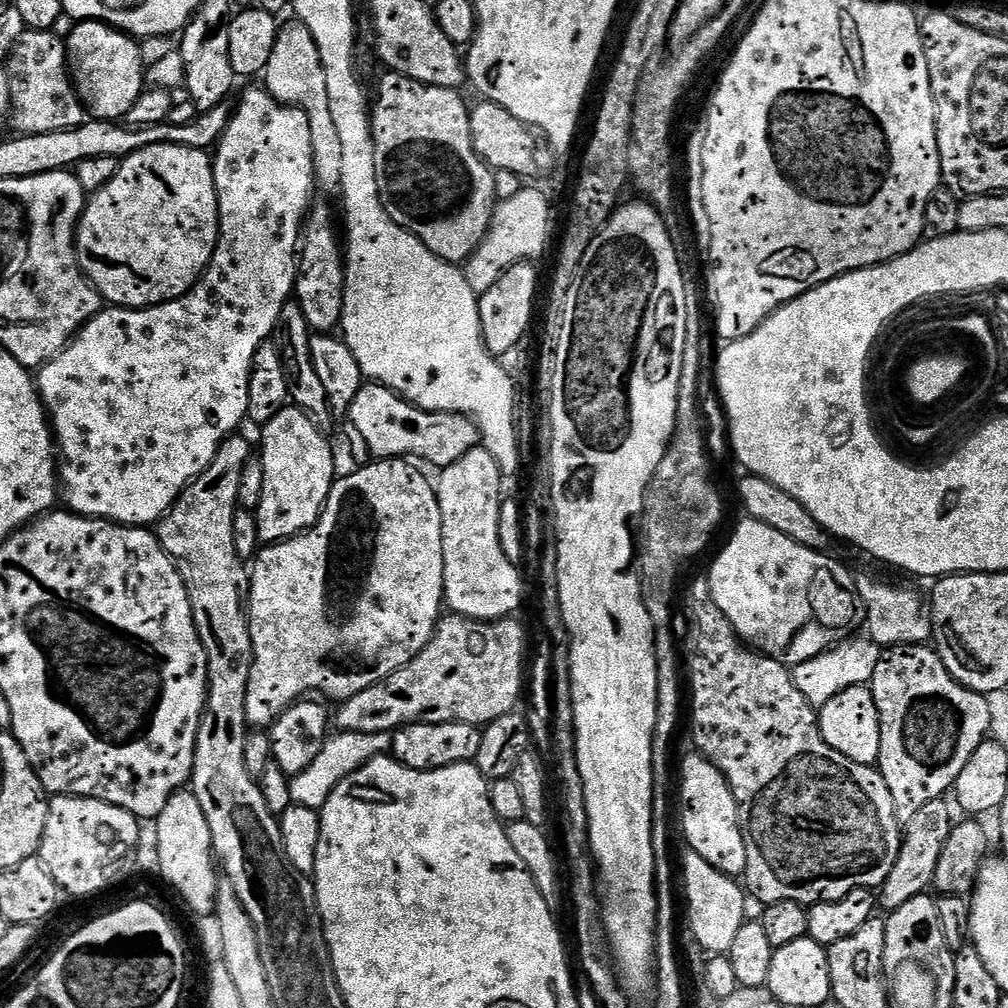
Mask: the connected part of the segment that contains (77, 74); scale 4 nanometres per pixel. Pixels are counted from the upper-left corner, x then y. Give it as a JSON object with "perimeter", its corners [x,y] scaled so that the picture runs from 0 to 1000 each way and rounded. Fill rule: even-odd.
{"perimeter":[[[98,20],[76,23],[65,43],[67,69],[86,114],[96,119],[122,120],[145,87],[145,66],[139,57],[139,44],[119,29]]]}

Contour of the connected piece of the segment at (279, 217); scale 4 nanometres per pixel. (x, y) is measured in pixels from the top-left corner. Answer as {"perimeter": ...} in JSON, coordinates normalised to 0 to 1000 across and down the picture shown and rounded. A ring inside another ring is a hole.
{"perimeter":[[[261,85],[248,88],[239,97],[226,128],[223,126],[218,134],[210,155],[210,172],[216,192],[218,238],[214,241],[206,267],[190,285],[189,290],[177,298],[169,298],[166,302],[157,302],[153,306],[104,305],[75,330],[71,340],[63,349],[39,366],[35,374],[36,384],[41,397],[44,398],[44,407],[48,410],[54,437],[62,453],[58,460],[62,496],[63,499],[63,496],[67,499],[64,501],[76,512],[90,512],[92,516],[109,516],[113,520],[124,522],[154,521],[171,507],[181,489],[209,462],[219,440],[237,426],[234,424],[238,420],[243,420],[246,411],[246,380],[252,351],[273,330],[280,308],[283,302],[291,297],[294,288],[296,247],[299,245],[300,231],[312,202],[310,190],[314,189],[308,117],[298,107],[275,103]]]}

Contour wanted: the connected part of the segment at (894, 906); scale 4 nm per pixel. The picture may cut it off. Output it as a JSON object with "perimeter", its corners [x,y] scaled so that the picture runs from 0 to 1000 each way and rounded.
{"perimeter":[[[934,792],[927,796],[919,796],[907,812],[896,818],[891,843],[891,855],[887,855],[887,863],[879,871],[879,875],[871,882],[871,897],[878,906],[891,903],[891,899],[903,895],[903,891],[918,888],[926,880],[927,863],[931,863],[931,851],[935,851],[935,843],[938,839],[938,831],[942,831],[946,820],[944,813],[945,799]]]}

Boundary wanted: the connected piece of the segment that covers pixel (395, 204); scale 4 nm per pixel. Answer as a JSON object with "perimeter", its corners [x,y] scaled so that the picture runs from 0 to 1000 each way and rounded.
{"perimeter":[[[392,69],[381,74],[385,75],[378,77],[373,101],[371,97],[367,107],[379,204],[383,204],[383,212],[387,212],[392,222],[404,230],[410,230],[435,256],[445,262],[459,263],[479,241],[494,201],[489,168],[484,166],[481,159],[476,159],[470,149],[465,104],[460,104],[455,90],[420,83]]]}

